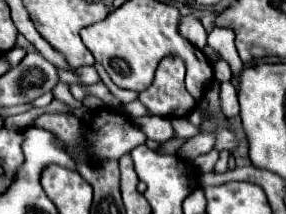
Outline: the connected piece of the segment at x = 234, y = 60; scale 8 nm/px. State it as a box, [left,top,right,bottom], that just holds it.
[207,27,243,73]

